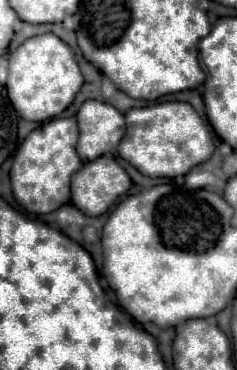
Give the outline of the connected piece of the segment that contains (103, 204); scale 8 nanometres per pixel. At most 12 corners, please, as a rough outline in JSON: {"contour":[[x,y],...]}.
{"contour":[[102,155],[72,179],[72,205],[98,217],[130,189]]}

